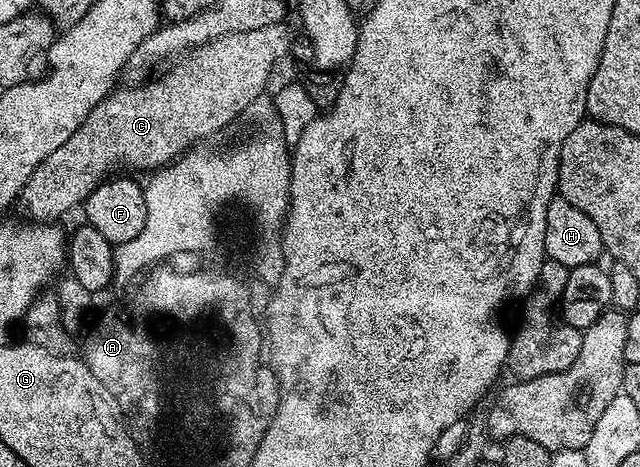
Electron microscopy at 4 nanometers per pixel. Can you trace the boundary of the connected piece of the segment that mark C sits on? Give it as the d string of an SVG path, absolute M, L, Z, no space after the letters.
M280 22L263 25L259 29L247 29L247 33L224 35L202 47L194 47L184 58L174 62L174 67L166 75L138 82L141 83L138 87L122 86L114 90L102 103L95 105L95 109L87 113L83 125L79 125L79 129L71 133L71 137L67 137L67 141L63 141L63 145L51 153L51 157L44 159L35 173L31 173L27 185L21 190L19 207L21 203L22 209L30 215L28 218L38 223L60 220L60 215L67 214L72 207L80 208L85 198L110 178L111 173L116 172L113 171L116 167L162 168L180 158L194 145L200 144L200 139L223 130L236 115L244 116L248 106L257 97L266 94L265 86L273 75L273 66L284 55L290 54L291 38L285 26L284 22Z

